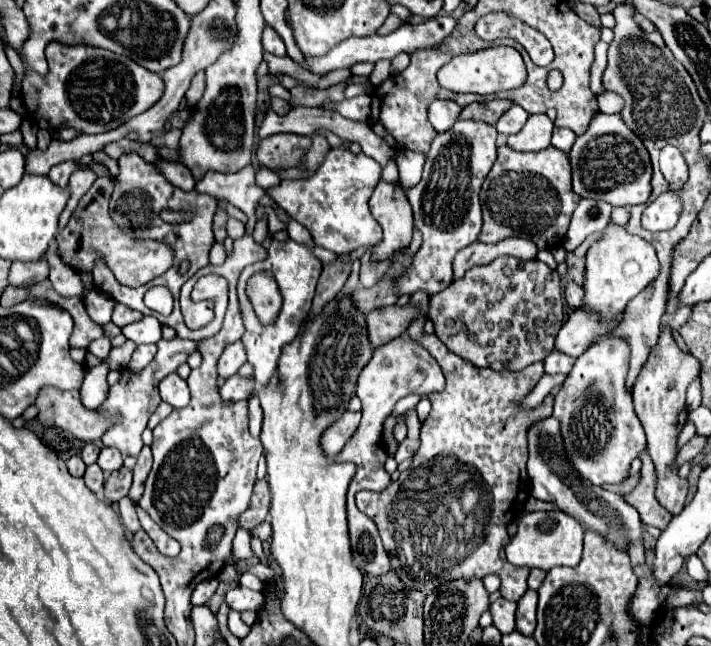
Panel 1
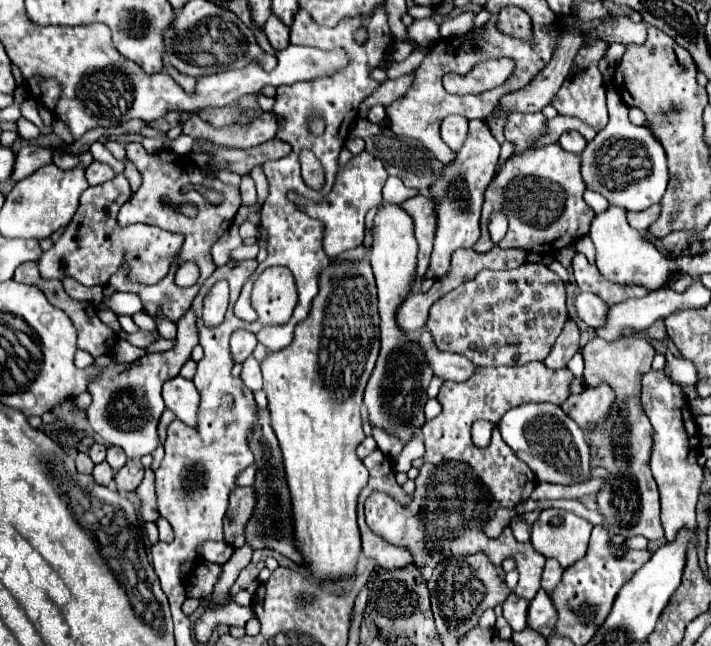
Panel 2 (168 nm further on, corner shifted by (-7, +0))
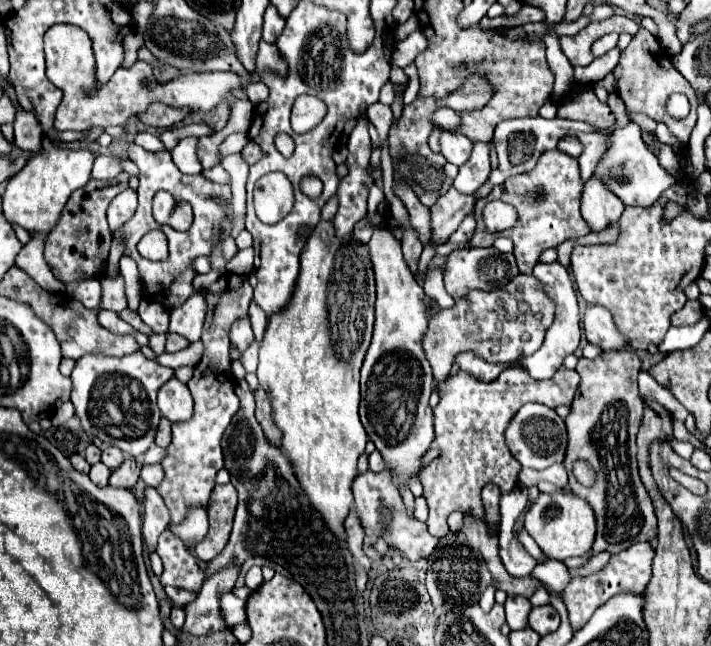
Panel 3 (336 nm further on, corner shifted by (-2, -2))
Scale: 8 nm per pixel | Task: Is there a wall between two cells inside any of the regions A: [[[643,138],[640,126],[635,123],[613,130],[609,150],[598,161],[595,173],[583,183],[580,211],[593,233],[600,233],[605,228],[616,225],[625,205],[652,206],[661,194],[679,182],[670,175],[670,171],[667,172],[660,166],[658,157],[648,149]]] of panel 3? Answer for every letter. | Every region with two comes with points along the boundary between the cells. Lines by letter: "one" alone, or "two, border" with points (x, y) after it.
A: two, border (595, 172), (610, 189), (625, 204)

